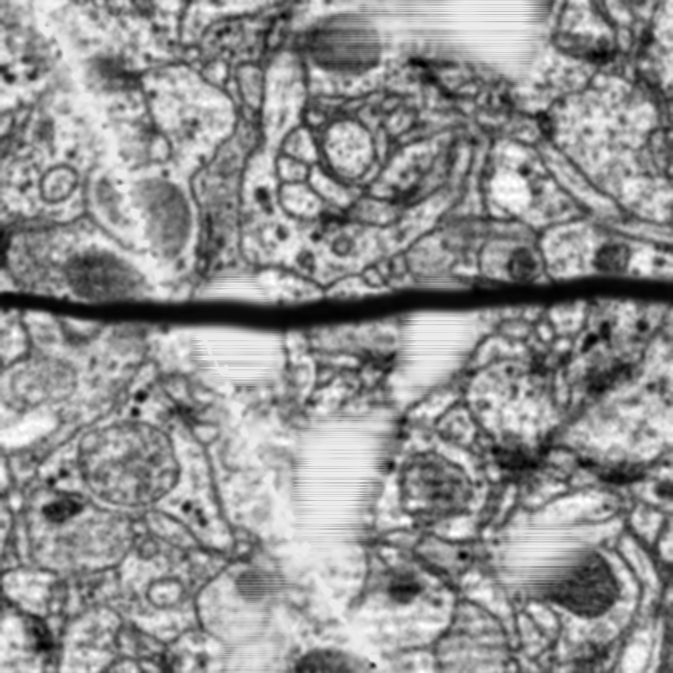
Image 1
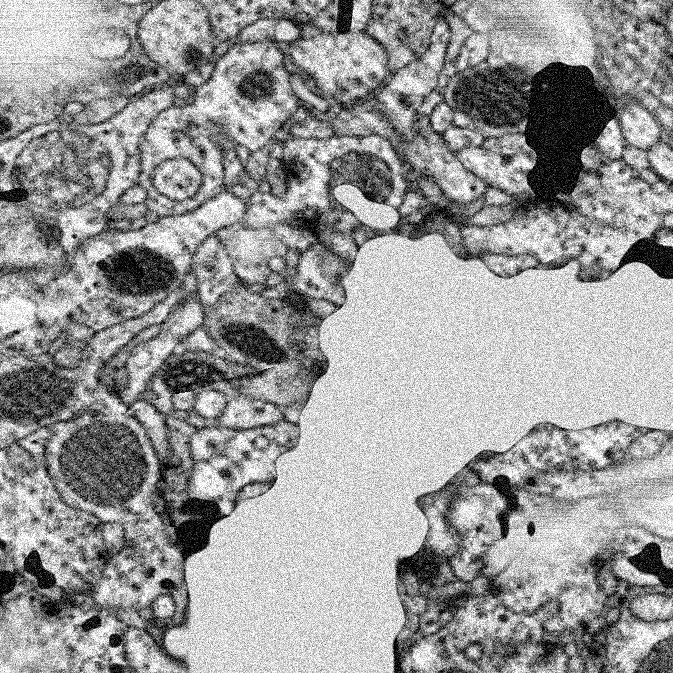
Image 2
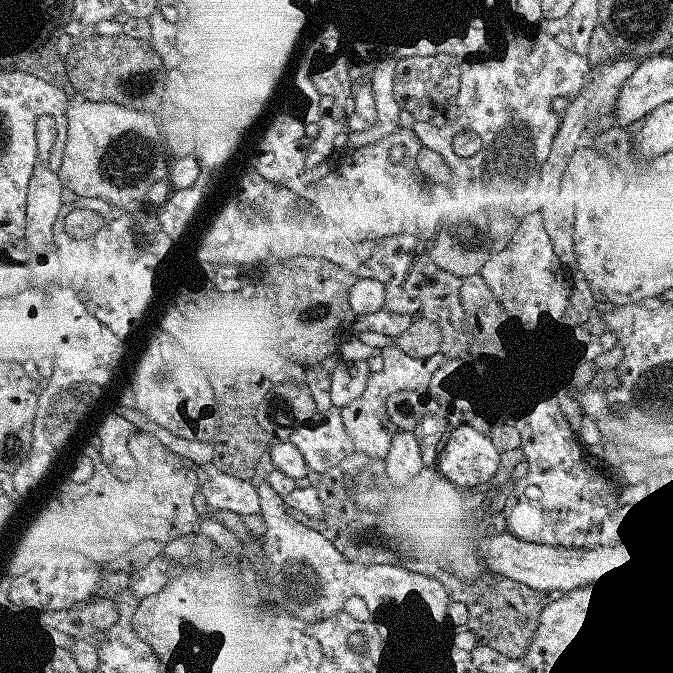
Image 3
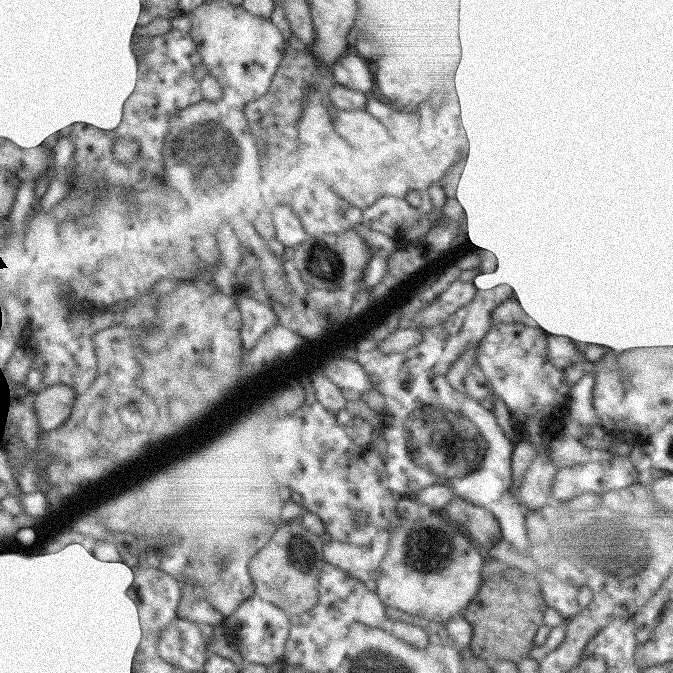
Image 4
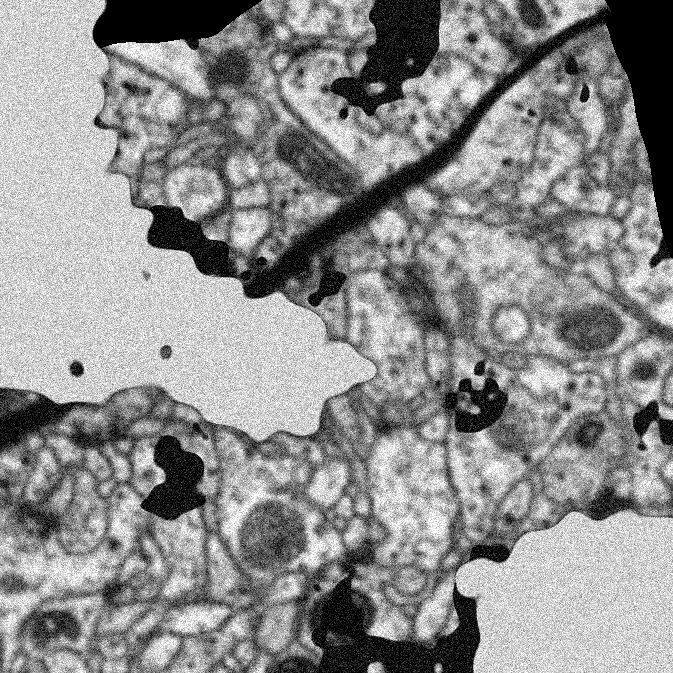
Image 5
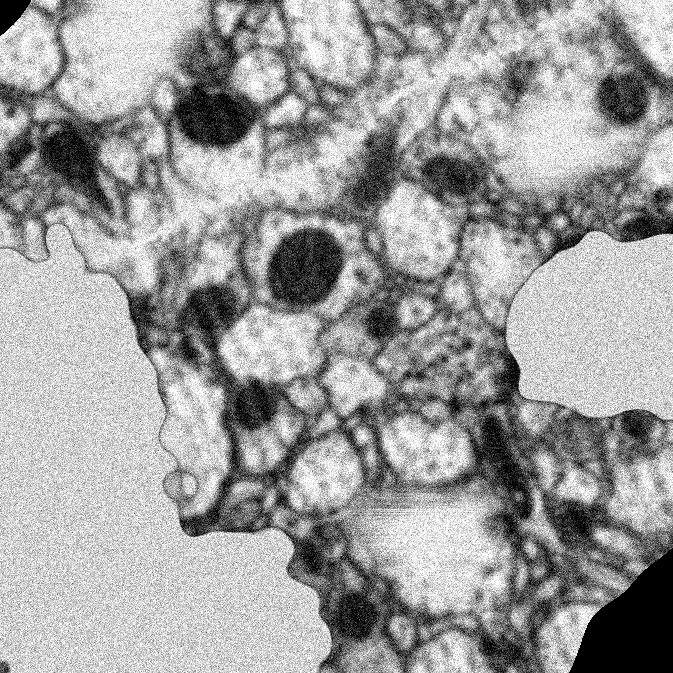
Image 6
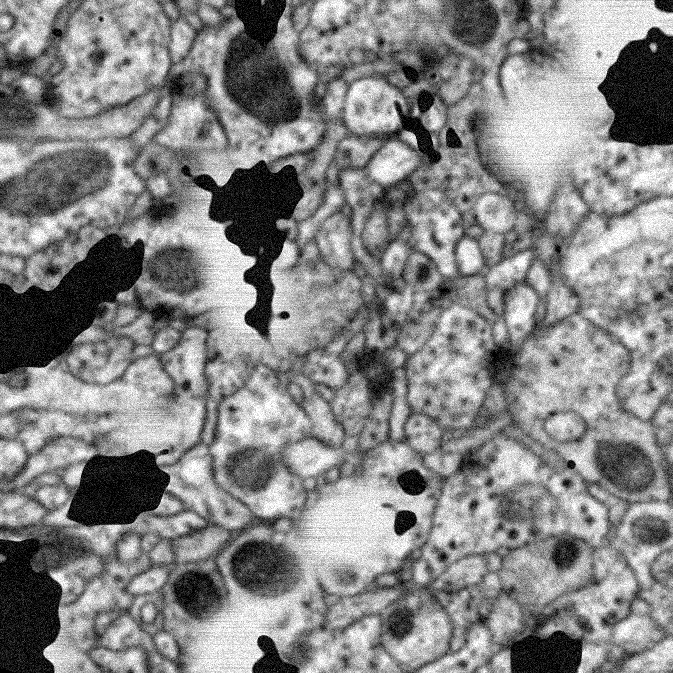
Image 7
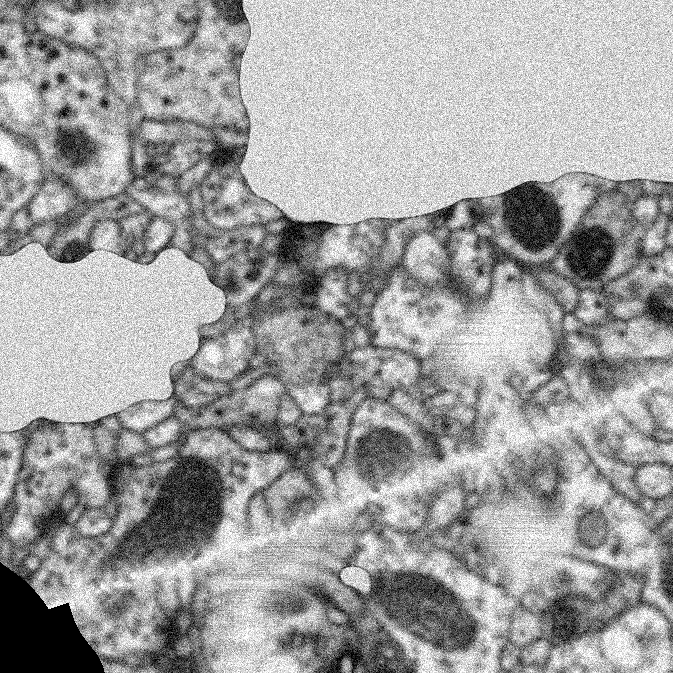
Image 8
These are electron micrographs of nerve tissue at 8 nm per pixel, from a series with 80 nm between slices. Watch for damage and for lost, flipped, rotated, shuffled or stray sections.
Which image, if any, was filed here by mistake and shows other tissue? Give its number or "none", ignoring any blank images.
6

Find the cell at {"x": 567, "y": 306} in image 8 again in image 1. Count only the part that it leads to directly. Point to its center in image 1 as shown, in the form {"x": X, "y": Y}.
{"x": 451, "y": 557}

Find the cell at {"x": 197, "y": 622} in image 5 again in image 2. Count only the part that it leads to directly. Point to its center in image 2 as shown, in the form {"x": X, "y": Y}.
{"x": 520, "y": 174}

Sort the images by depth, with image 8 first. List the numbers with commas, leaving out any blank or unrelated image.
8, 7, 5, 3, 4, 1, 2

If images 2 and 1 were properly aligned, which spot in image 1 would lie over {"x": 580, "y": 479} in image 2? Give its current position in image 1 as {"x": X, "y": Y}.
{"x": 625, "y": 235}

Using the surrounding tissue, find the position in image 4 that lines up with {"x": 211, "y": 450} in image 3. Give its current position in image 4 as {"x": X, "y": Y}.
{"x": 259, "y": 307}

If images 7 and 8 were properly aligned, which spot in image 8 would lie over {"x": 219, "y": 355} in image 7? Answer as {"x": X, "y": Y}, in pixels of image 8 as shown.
{"x": 388, "y": 380}

